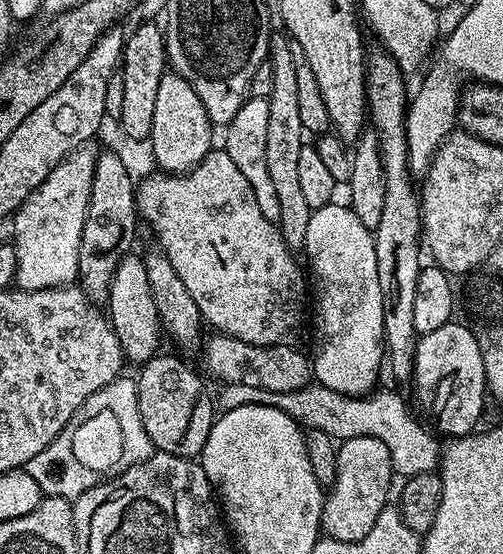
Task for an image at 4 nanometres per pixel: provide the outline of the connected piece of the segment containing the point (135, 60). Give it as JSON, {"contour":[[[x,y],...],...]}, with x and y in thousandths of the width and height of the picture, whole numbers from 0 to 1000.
{"contour":[[[276,42],[262,60],[250,61],[245,76],[245,106],[241,130],[247,139],[247,177],[235,231],[245,231],[252,247],[268,255],[290,256],[304,229],[304,186],[312,181],[312,157],[320,150],[320,135],[334,130],[332,70],[322,51],[308,42]]]}

